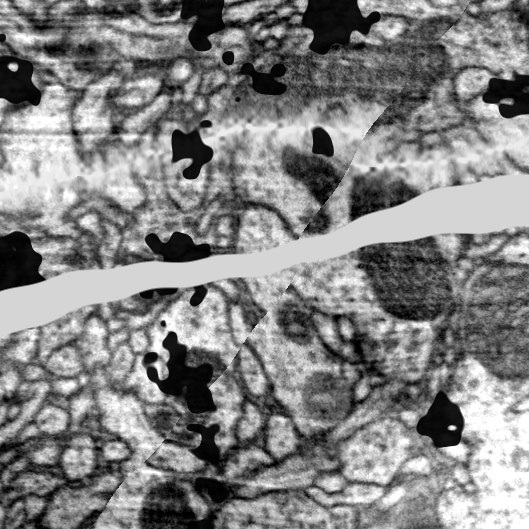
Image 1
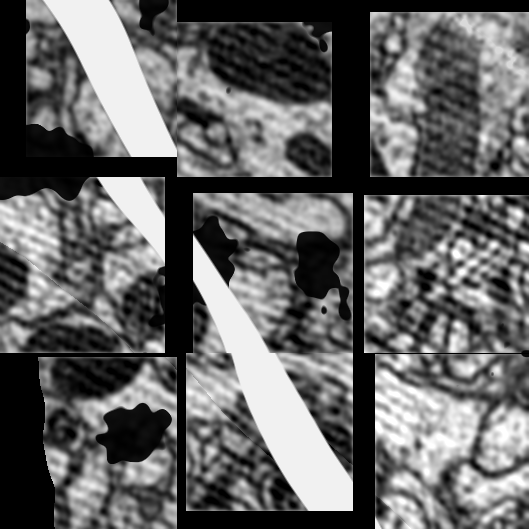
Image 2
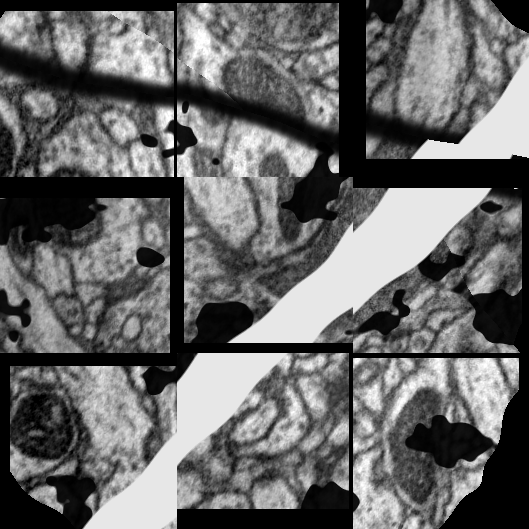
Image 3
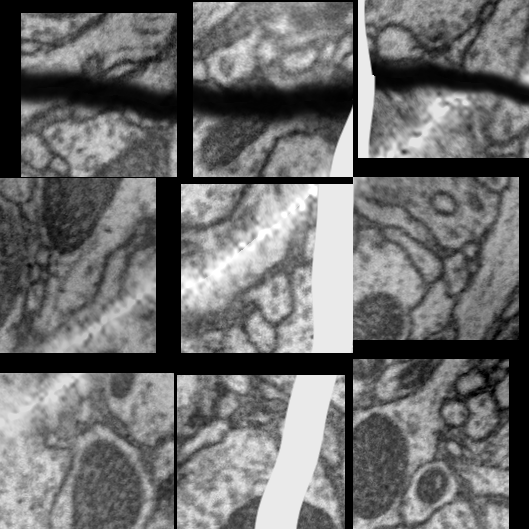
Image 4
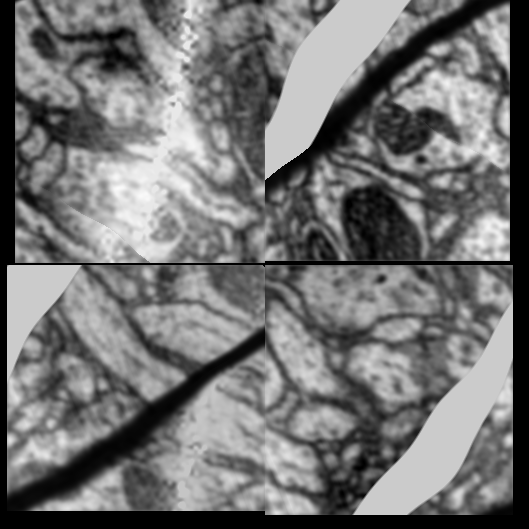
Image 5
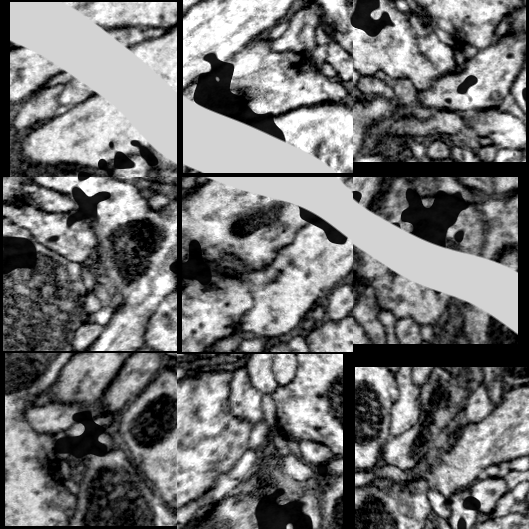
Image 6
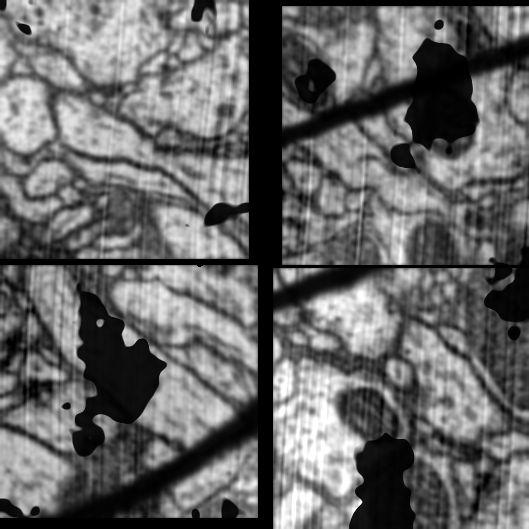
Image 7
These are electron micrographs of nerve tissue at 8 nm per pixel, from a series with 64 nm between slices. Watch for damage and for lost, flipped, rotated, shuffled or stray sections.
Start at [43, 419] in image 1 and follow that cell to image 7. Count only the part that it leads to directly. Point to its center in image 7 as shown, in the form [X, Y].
[306, 178]

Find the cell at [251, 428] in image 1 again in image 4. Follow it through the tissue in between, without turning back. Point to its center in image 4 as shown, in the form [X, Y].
[262, 334]

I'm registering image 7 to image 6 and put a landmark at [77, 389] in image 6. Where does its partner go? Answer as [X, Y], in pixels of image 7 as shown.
[463, 402]

